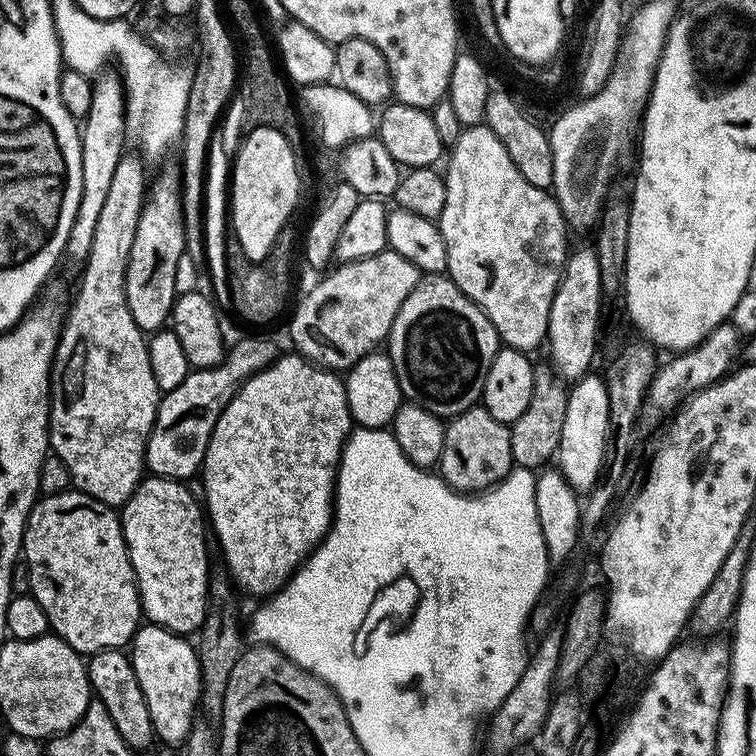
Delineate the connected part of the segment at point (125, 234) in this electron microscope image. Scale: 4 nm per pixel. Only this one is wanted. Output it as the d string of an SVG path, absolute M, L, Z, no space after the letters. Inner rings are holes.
M131 154L121 156L106 194L106 206L102 206L98 226L94 226L94 242L83 261L84 277L76 292L76 305L69 316L67 313L62 328L50 381L48 438L51 451L66 462L72 484L79 491L113 506L124 505L145 475L144 452L148 449L148 435L156 421L156 407L162 395L156 384L156 372L152 369L152 357L148 355L148 340L128 309L124 277L130 246L134 246L134 234L149 192L150 176L144 173L143 162Z

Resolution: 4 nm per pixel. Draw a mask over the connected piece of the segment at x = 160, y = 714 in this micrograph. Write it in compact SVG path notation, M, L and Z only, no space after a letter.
M148 622L137 628L130 641L130 659L150 710L155 739L165 740L168 744L183 745L193 735L192 719L196 712L198 716L198 705L202 700L200 657L197 649L184 640L187 639L183 635Z

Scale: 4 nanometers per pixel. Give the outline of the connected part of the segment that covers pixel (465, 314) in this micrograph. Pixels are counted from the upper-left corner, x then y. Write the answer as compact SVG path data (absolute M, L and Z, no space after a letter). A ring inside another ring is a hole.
M447 274L421 275L402 302L386 341L401 397L441 418L457 416L481 403L490 362L501 347L490 318Z

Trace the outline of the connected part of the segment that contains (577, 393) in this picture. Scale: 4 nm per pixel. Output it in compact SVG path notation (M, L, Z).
M595 374L580 377L571 385L566 402L566 422L558 453L558 470L577 493L588 494L599 478L603 452L607 446L608 398L605 381Z

